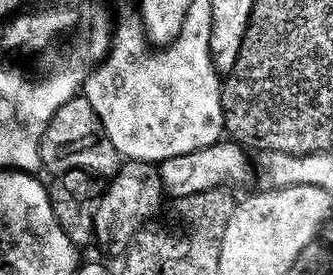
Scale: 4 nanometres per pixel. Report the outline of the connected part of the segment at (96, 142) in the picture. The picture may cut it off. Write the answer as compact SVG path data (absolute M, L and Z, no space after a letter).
M83 94L72 96L47 122L47 130L41 139L41 168L49 174L66 172L67 170L83 170L94 177L112 178L121 169L123 158L111 146L111 138L103 130L103 122L99 122L99 114L95 114L95 106Z

